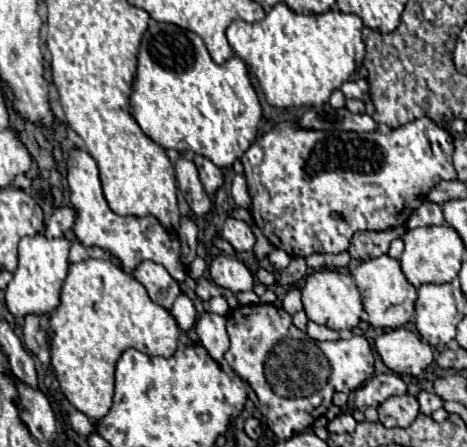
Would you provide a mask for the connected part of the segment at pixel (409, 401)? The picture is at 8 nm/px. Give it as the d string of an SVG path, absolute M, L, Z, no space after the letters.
M411 393L389 397L379 405L379 421L385 427L409 427L419 415L417 397Z

